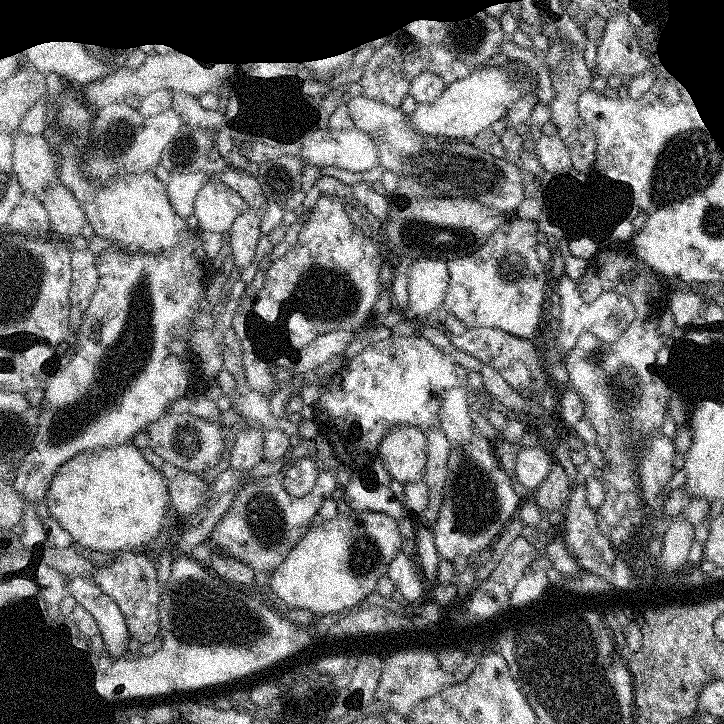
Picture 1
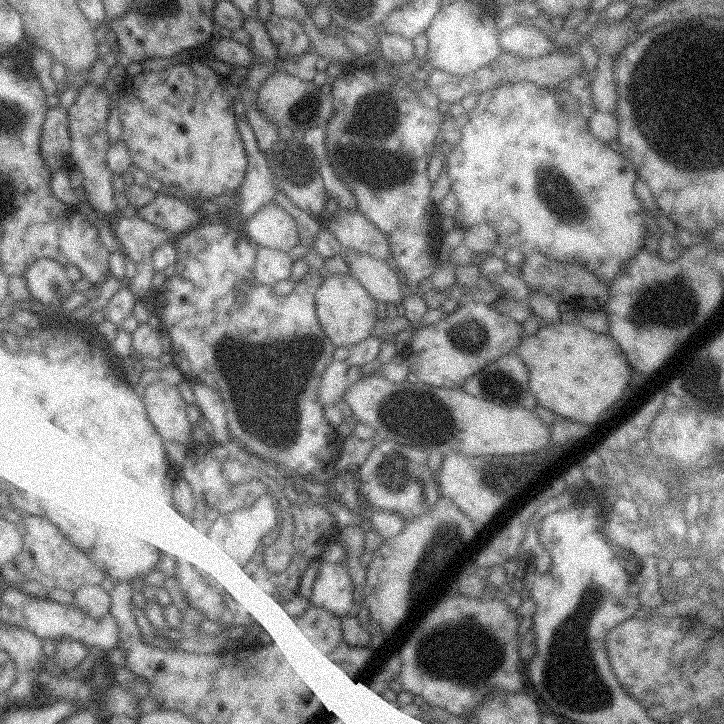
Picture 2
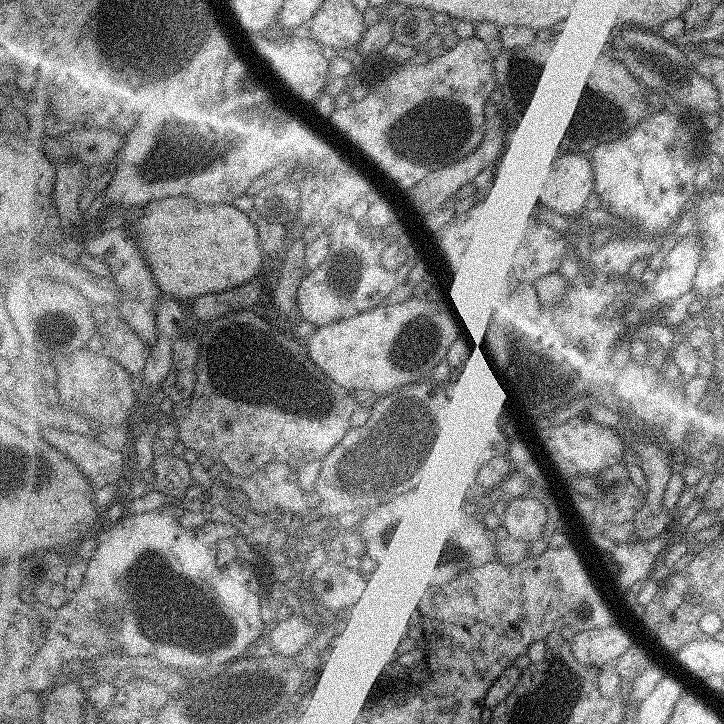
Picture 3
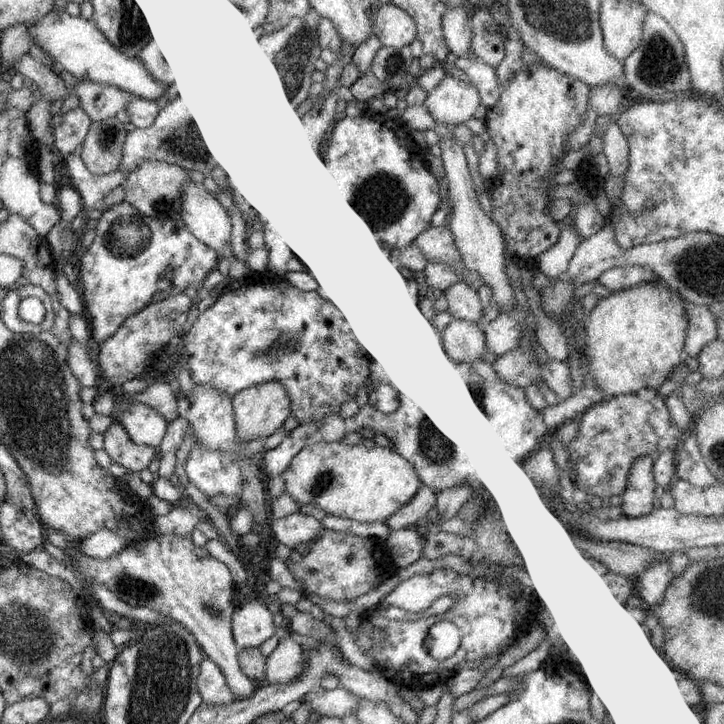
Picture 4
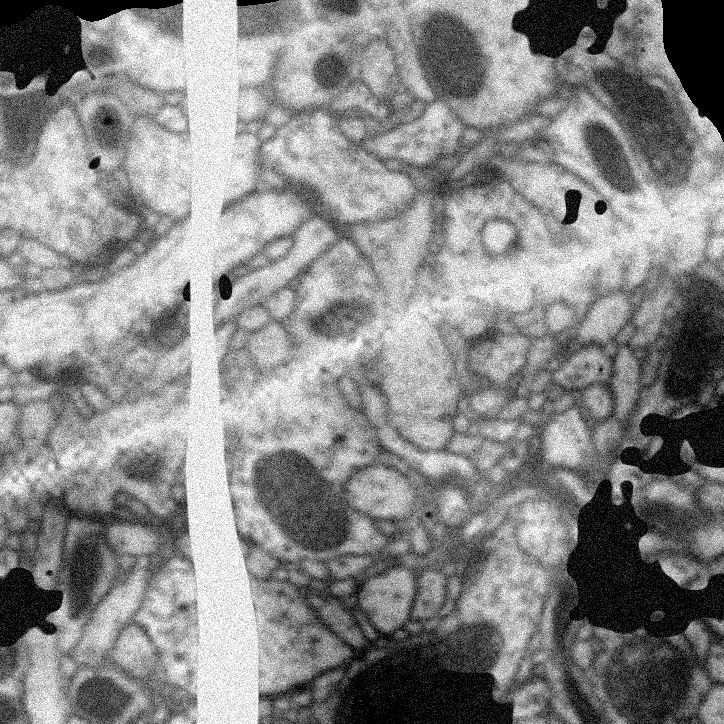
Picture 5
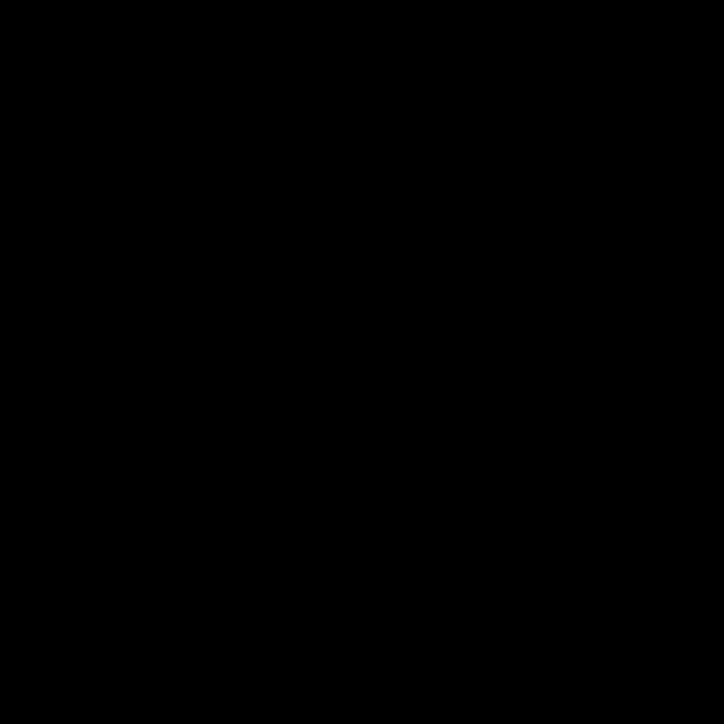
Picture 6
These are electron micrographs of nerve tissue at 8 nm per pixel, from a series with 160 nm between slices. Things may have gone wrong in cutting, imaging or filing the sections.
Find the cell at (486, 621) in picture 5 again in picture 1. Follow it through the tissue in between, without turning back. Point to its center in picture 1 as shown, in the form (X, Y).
(624, 399)

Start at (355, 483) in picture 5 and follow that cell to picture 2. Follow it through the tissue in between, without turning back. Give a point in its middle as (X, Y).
(348, 311)

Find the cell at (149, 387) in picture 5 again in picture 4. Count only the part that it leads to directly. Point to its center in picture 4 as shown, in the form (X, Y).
(439, 245)

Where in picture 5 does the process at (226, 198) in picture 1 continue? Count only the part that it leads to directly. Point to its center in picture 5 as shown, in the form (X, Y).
(0, 422)

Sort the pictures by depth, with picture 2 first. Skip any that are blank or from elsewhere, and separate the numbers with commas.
2, 3, 1, 4, 5

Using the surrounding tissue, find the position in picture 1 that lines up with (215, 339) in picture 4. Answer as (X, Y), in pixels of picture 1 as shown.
(449, 386)

